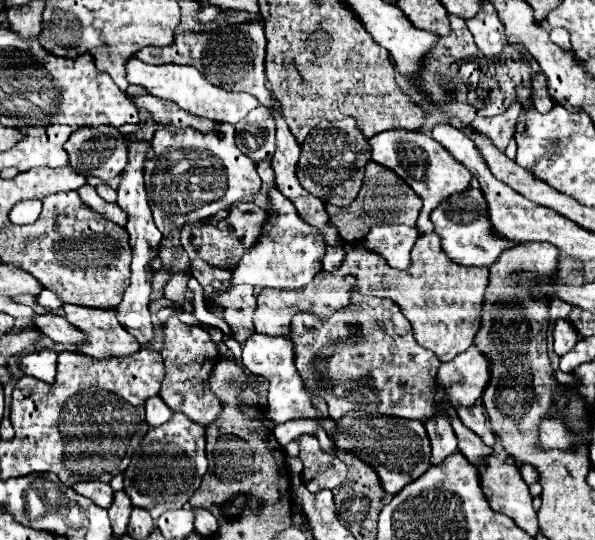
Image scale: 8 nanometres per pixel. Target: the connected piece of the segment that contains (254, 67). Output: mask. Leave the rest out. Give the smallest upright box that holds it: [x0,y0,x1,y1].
[138,23,274,109]

